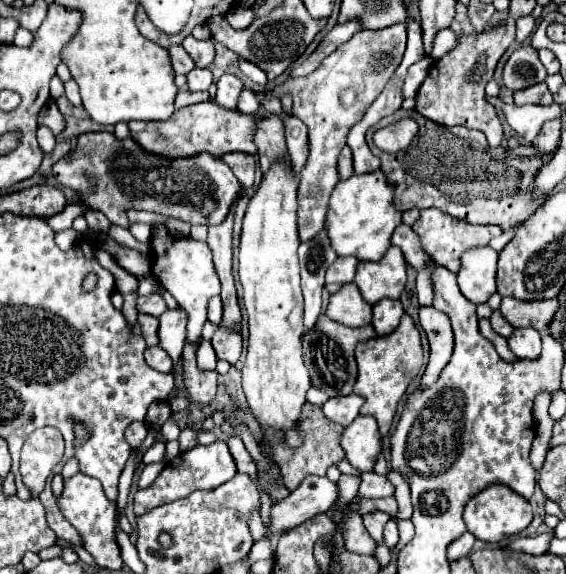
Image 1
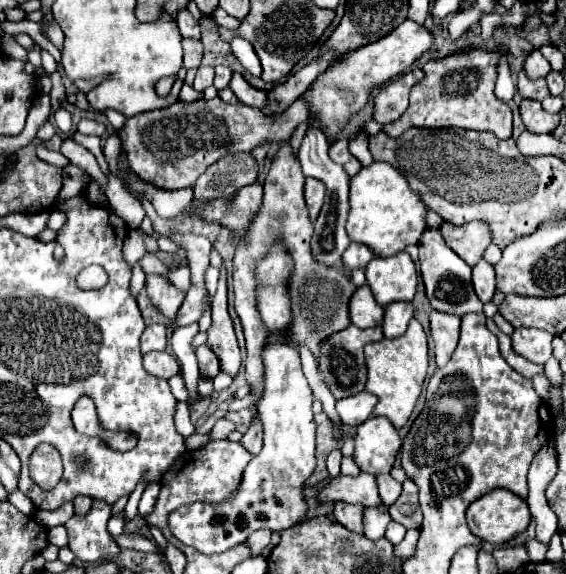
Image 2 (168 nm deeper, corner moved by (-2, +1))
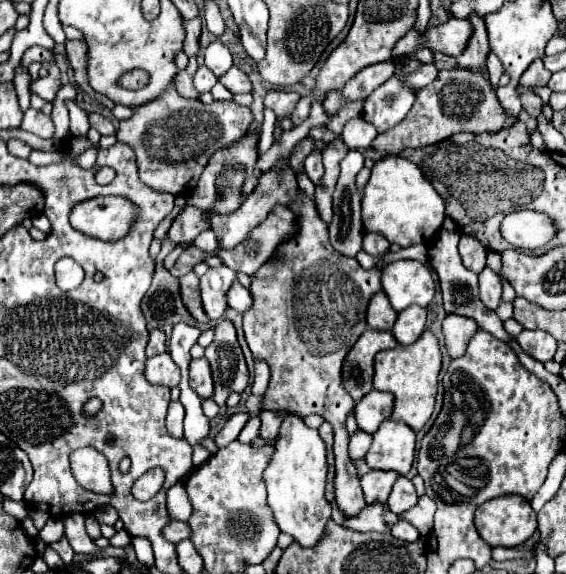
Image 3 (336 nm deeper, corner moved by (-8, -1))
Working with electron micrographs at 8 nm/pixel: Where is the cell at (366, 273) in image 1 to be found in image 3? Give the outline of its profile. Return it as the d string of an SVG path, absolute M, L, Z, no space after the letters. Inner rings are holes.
M397 260L387 264L381 272L381 284L389 302L405 300L391 302L397 312L411 304L427 306L435 294L435 284L429 268L417 260Z

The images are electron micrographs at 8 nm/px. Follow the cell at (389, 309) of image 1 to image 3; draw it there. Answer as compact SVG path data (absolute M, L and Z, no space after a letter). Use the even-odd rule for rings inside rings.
M409 306L397 314L397 322L393 326L393 336L399 344L413 344L421 332L425 330L427 310L421 306Z

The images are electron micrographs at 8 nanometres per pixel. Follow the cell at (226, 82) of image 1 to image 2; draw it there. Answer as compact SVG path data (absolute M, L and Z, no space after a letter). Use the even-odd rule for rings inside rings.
M215 66L215 82L213 82L213 86L217 90L227 88L229 80L231 80L231 68L227 68L227 66Z

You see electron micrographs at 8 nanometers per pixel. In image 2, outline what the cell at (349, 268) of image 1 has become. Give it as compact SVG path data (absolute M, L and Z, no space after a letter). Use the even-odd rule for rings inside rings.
M353 242L353 244L347 248L347 252L343 254L343 264L345 264L347 270L355 270L355 268L367 266L373 256L375 256L375 254L371 252L369 246L365 246L365 244L355 244L355 242Z

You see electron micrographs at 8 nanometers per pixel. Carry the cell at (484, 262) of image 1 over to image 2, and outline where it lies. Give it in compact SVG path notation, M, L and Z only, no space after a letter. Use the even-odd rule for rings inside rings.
M479 260L473 266L473 286L483 304L491 302L491 298L495 294L495 270L485 260Z

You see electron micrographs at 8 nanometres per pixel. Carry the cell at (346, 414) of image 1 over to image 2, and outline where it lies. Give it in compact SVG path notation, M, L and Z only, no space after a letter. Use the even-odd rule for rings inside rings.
M359 392L355 396L349 396L349 398L343 398L337 402L337 412L343 420L345 426L359 426L363 424L367 418L371 418L373 414L373 408L377 404L377 396L369 394L369 392Z

